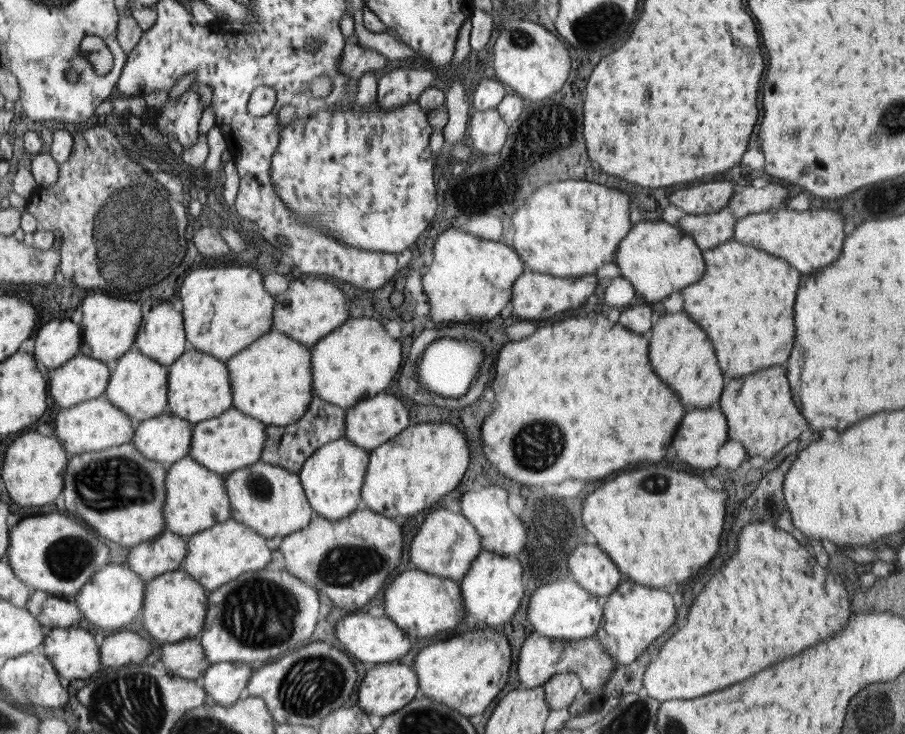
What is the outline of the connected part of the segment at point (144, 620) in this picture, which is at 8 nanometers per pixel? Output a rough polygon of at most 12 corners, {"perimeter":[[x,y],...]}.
{"perimeter":[[182,568],[148,582],[140,624],[160,644],[202,633],[210,595]]}

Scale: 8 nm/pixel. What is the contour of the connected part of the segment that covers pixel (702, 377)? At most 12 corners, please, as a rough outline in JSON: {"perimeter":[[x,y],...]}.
{"perimeter":[[684,312],[652,326],[650,364],[686,408],[721,397],[712,342]]}

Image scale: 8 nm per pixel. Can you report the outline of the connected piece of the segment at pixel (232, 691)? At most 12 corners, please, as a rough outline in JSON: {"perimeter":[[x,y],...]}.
{"perimeter":[[250,663],[211,664],[199,681],[218,705],[240,698]]}

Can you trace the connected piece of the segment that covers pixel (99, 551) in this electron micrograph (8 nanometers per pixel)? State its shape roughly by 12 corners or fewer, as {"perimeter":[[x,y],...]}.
{"perimeter":[[15,520],[8,559],[33,590],[73,599],[108,564],[89,525]]}

